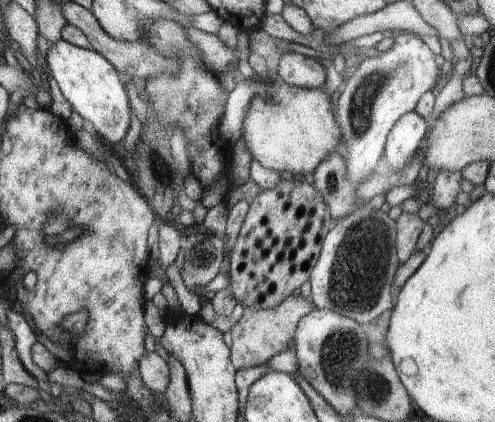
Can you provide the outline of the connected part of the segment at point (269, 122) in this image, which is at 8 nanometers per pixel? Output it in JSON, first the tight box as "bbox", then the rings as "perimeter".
{"bbox":[240,83,343,177],"perimeter":[[[275,83],[270,86],[268,84],[267,87],[261,87],[260,92],[252,97],[245,118],[242,119],[240,137],[244,139],[252,160],[256,159],[264,168],[279,174],[289,172],[295,177],[301,177],[307,172],[313,173],[313,170],[328,155],[341,152],[343,148],[340,129],[336,124],[329,94],[324,89],[293,87],[284,83]]]}

